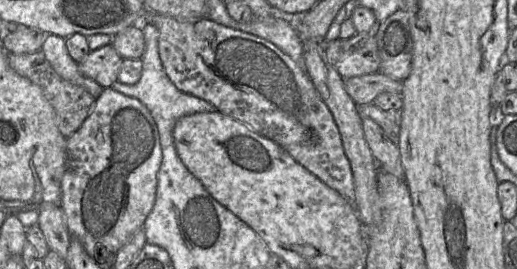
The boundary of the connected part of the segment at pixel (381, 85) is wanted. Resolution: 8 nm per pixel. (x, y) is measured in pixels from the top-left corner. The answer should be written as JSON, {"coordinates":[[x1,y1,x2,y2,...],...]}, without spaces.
{"coordinates":[[380,72,345,79,344,86,356,105,373,103,374,99,384,92,402,95,403,91,403,81]]}

